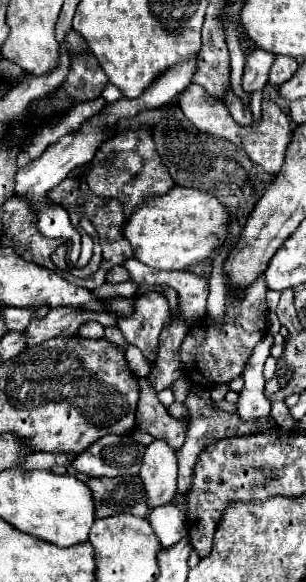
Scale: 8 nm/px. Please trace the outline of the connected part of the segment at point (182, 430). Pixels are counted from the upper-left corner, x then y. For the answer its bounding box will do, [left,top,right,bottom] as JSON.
[135,378,187,450]

